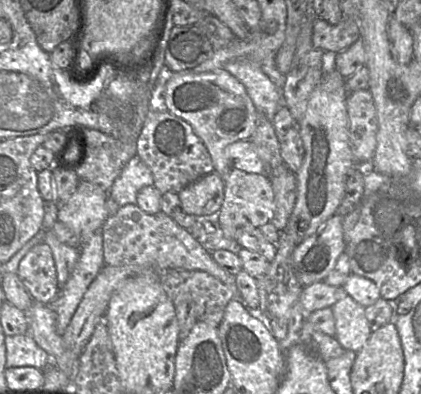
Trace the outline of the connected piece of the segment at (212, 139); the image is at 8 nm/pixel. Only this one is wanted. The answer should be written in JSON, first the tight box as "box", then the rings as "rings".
{"box":[163,69,258,179],"rings":[[[224,69],[196,74],[193,70],[173,72],[163,91],[164,108],[191,125],[208,150],[215,172],[223,179],[232,169],[226,147],[253,136],[258,110],[244,85]]]}

